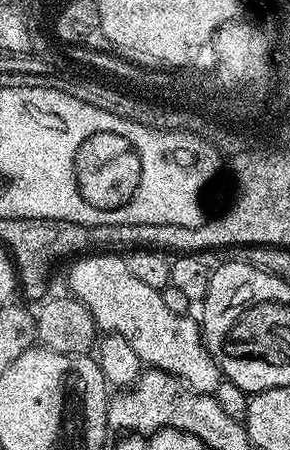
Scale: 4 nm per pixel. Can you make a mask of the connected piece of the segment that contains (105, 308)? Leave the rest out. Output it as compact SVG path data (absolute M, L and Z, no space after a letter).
M91 252L86 256L79 256L67 270L67 286L72 295L83 302L85 308L93 316L96 327L100 331L117 336L125 336L133 352L137 352L140 363L153 370L163 370L179 379L188 390L197 394L214 395L215 389L221 381L219 365L209 356L203 343L203 331L200 323L191 319L192 315L186 313L178 315L172 309L165 308L160 291L143 283L126 267L124 259L115 252Z

